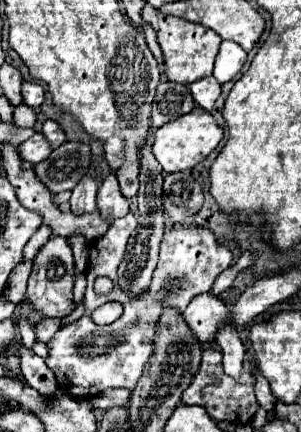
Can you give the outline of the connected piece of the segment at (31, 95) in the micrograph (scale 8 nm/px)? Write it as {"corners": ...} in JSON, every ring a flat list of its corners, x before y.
{"corners":[[24,81,22,83,22,97,24,97,24,103,28,107,40,107,40,103,44,101,44,91,38,83,30,83,30,81]]}

